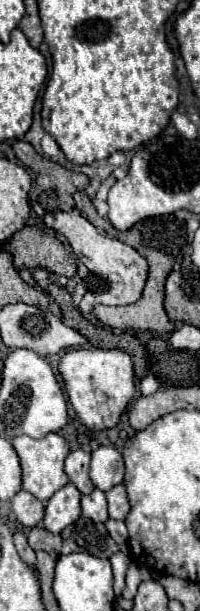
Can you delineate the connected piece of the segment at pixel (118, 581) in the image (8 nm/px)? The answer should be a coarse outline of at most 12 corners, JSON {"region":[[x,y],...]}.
{"region":[[117,551],[109,557],[115,575],[115,593],[125,587],[129,553]]}

